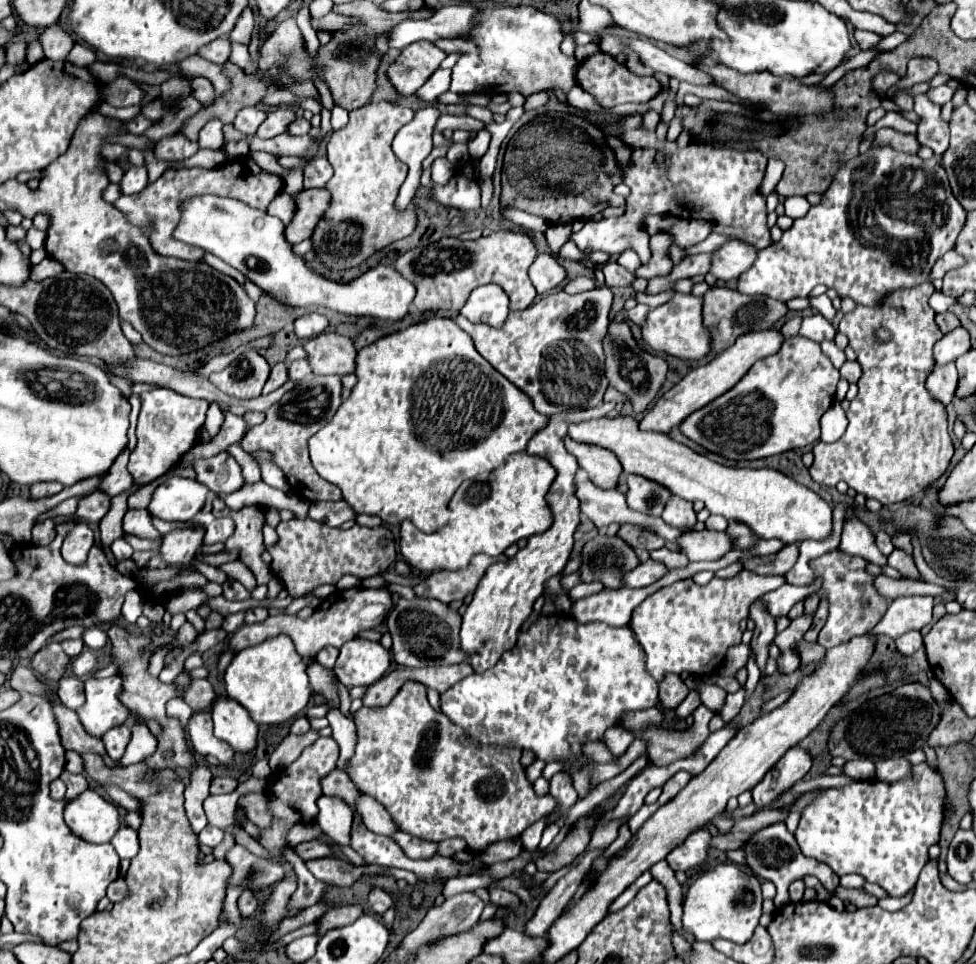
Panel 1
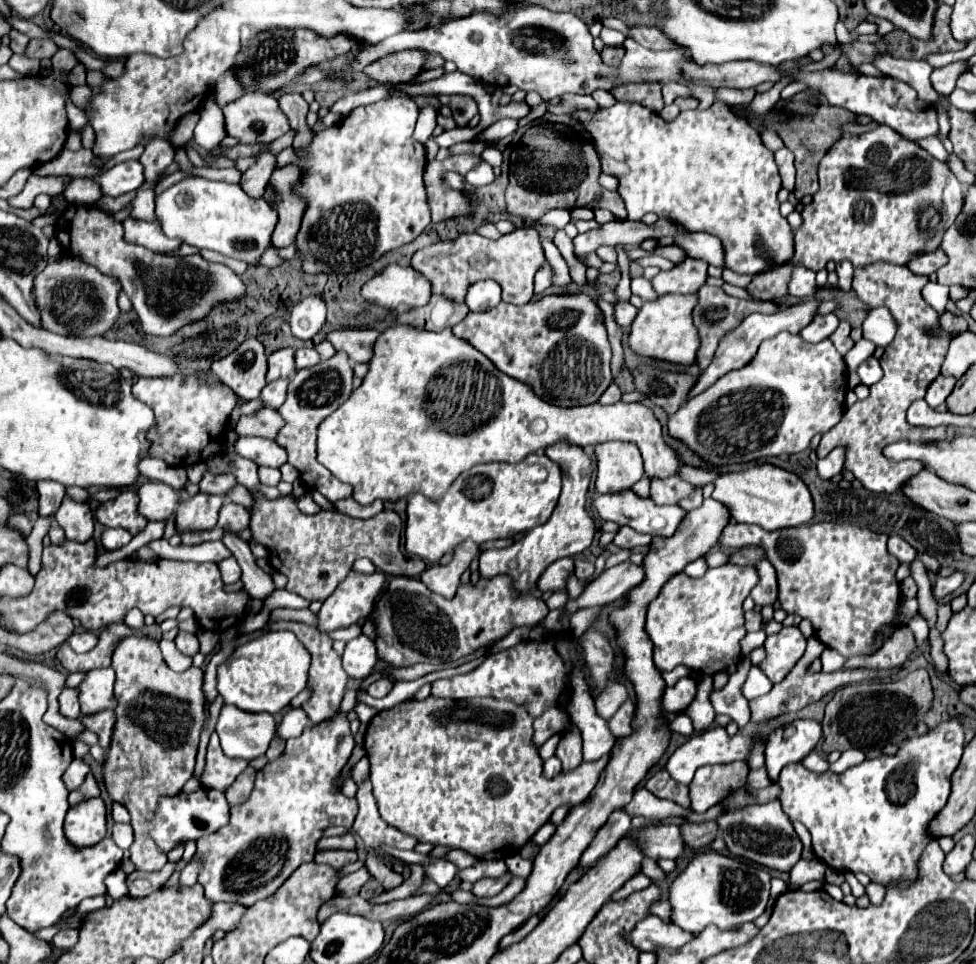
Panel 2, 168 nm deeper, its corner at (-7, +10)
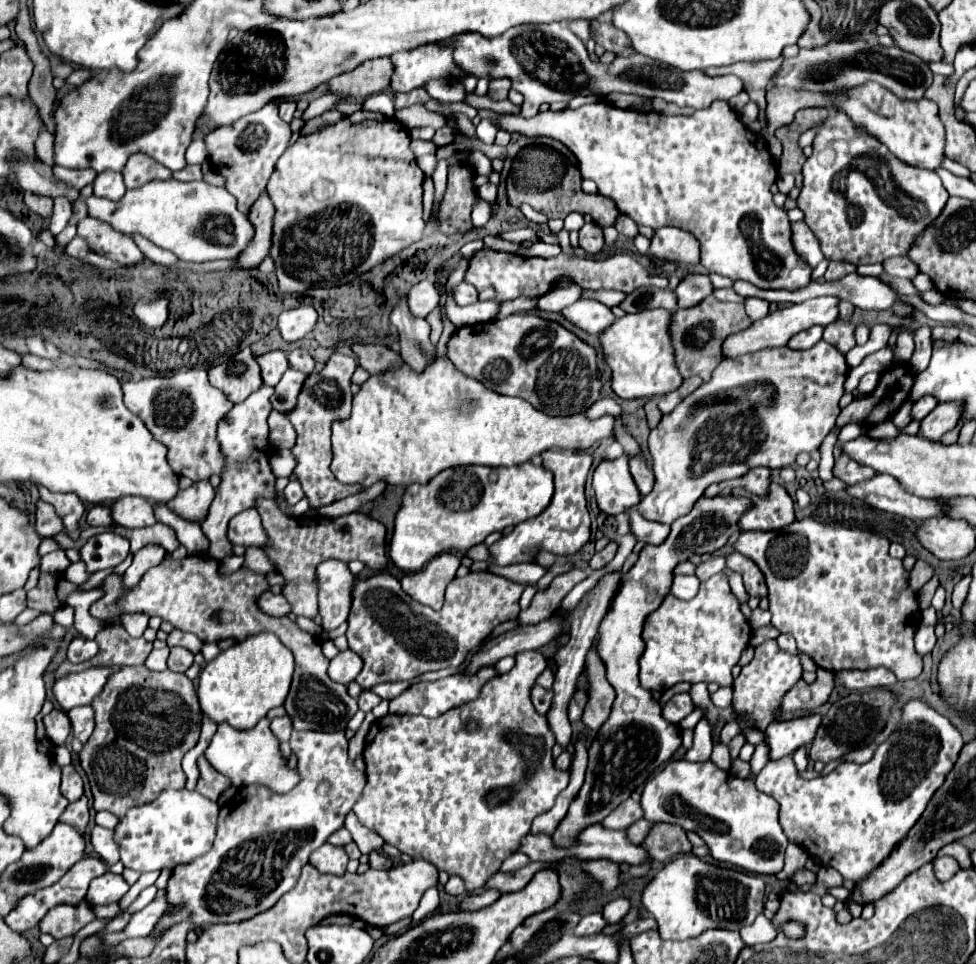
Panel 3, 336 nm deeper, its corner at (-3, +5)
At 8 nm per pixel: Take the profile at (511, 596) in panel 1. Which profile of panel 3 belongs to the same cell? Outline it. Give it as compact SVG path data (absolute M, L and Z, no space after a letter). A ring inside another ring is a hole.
M544 450L542 458L544 458L544 468L554 474L554 496L538 516L528 518L528 522L516 524L510 534L502 536L498 542L490 546L494 564L508 566L522 560L534 562L534 556L540 552L540 548L558 556L572 556L590 538L590 516L586 510L584 484L588 470L592 466L592 456L586 452Z

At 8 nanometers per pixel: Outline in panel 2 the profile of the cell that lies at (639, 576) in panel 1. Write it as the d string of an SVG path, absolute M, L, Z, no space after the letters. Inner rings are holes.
M630 559L604 571L600 577L596 577L590 585L586 585L586 591L576 599L568 601L566 609L568 613L574 613L582 607L594 607L594 605L608 605L626 595L630 589L640 585L644 581L644 567L632 563Z

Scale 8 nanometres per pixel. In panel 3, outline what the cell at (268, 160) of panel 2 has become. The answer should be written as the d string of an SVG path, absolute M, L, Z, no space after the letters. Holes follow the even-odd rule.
M268 102L264 108L236 120L232 126L222 126L204 136L208 160L214 170L218 170L226 180L226 190L238 200L238 210L248 214L250 206L266 192L268 178L274 172L276 160L284 154L290 142L290 124L278 116L278 104Z

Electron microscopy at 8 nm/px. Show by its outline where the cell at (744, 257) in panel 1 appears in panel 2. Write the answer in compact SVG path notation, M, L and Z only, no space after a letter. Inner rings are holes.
M688 233L688 237L674 237L674 245L682 247L688 257L700 257L708 265L724 267L724 243L710 233Z

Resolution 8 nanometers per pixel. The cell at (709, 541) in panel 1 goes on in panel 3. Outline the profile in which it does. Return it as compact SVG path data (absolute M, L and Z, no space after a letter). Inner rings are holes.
M802 518L778 532L740 532L734 546L740 554L752 558L766 576L772 626L780 634L794 636L798 648L808 654L816 666L830 672L884 666L892 670L898 680L912 680L922 672L922 656L914 650L920 608L908 584L910 574L900 560L888 554L888 544L888 538L868 530L828 526L812 518Z

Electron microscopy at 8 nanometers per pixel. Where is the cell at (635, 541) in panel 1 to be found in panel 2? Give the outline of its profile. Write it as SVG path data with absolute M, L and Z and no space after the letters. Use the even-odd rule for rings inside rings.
M620 527L620 531L618 531L616 537L614 537L614 543L616 543L618 547L632 549L632 547L636 547L636 545L650 545L650 543L652 543L652 535L638 533L638 531L634 531L632 527Z

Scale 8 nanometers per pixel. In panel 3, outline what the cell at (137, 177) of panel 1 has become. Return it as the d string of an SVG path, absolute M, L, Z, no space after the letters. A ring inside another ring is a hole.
M104 172L104 174L98 174L94 180L94 196L120 200L124 192L126 192L126 186L120 178L120 172Z

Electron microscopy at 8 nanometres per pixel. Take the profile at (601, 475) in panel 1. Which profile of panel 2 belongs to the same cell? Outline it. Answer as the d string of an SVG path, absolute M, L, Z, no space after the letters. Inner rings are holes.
M600 443L596 445L594 455L598 459L598 493L618 493L620 489L630 489L644 475L640 451L632 443Z

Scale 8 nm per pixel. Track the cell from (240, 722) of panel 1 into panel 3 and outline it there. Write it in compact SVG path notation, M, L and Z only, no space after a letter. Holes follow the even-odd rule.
M262 718L256 728L252 730L232 730L228 724L220 724L208 750L206 750L206 760L222 774L226 776L234 788L250 786L250 784L262 784L268 790L276 794L286 794L290 792L296 782L300 782L300 774L296 768L286 766L286 758L280 752L280 742L270 730L270 720Z

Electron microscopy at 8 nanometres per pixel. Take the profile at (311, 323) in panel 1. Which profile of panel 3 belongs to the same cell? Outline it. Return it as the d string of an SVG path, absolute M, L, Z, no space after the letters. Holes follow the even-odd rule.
M298 306L280 314L278 328L286 342L296 342L306 338L312 332L312 328L316 326L316 320L318 320L318 314L312 306Z

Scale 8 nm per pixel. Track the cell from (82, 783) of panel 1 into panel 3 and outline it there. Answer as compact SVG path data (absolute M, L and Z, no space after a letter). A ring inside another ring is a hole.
M82 796L78 802L72 802L72 804L64 810L64 814L60 816L60 822L70 824L70 826L74 826L80 834L84 834L84 828L86 828L86 824L88 824L88 816L90 816L90 812L88 812L88 800L86 800L86 796Z

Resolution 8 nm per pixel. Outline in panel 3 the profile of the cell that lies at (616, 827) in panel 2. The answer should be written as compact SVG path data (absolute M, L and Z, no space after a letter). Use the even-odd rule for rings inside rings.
M624 800L616 810L612 810L606 818L604 818L604 826L610 830L626 830L628 826L632 826L636 820L640 820L644 816L644 810L640 806L640 802L634 800Z

